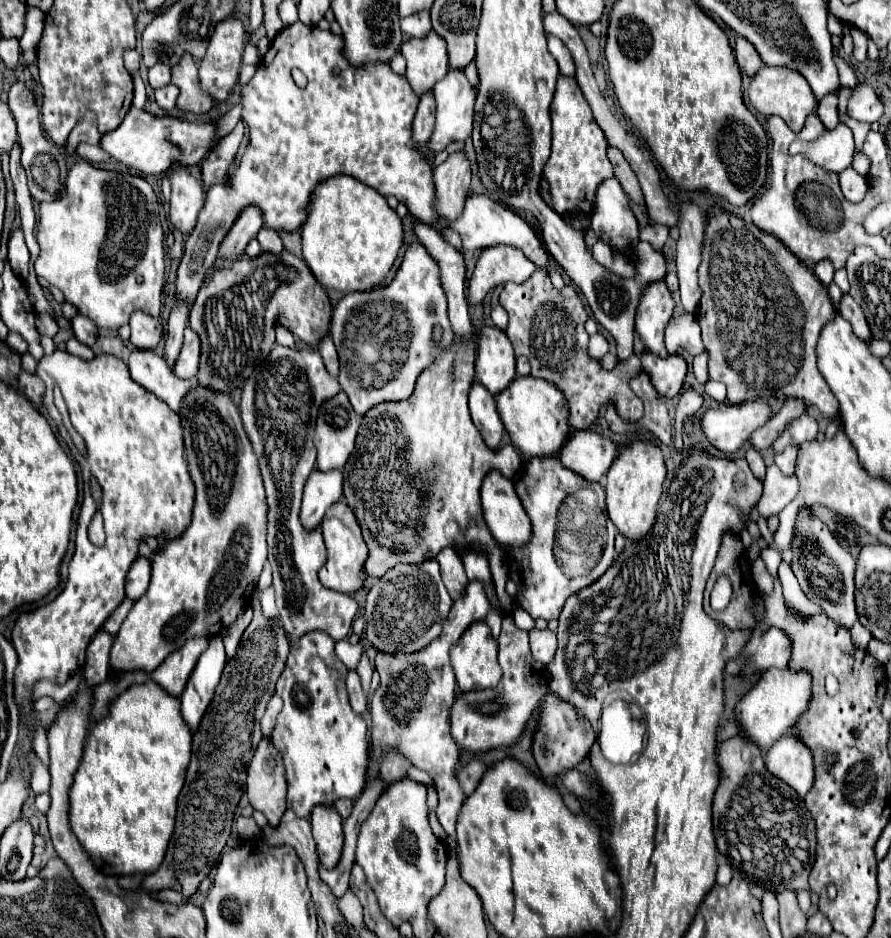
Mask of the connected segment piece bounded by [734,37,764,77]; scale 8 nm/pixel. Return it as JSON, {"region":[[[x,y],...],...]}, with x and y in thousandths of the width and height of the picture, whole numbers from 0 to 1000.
{"region":[[[835,39],[826,42],[826,52],[824,54],[826,54],[826,65],[831,69],[831,76],[840,82],[848,80],[851,74],[857,69],[855,63],[848,59],[848,52]]]}

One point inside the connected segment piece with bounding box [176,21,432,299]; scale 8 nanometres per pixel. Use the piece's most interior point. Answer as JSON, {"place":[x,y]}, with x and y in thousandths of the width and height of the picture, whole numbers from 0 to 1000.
{"place":[403,131]}

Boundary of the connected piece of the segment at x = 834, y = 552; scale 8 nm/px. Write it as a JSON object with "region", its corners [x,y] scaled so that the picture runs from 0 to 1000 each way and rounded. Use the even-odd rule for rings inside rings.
{"region":[[[907,543],[909,547],[898,547],[893,551],[893,566],[891,570],[898,575],[896,583],[889,585],[889,609],[902,630],[902,634],[916,643],[932,662],[943,668],[954,671],[961,662],[961,647],[958,647],[958,626],[956,626],[956,609],[958,609],[958,594],[938,577],[932,564]]]}

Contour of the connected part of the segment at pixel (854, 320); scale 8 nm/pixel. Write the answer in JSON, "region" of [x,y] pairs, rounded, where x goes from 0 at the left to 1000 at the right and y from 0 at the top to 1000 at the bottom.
{"region":[[[947,312],[945,319],[943,319],[943,327],[941,327],[943,336],[954,342],[958,355],[965,359],[965,361],[972,361],[976,359],[976,353],[974,353],[974,344],[970,340],[970,334],[967,334],[967,327],[956,319],[954,312]]]}

